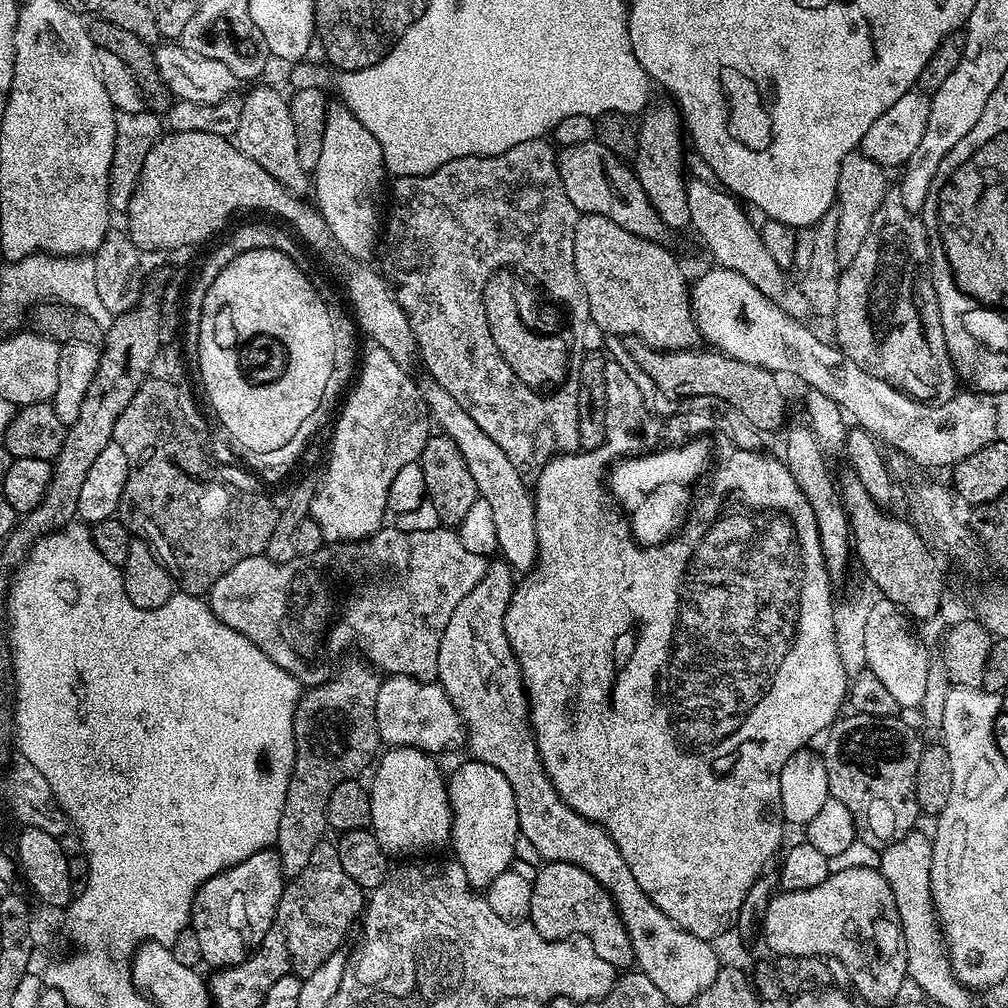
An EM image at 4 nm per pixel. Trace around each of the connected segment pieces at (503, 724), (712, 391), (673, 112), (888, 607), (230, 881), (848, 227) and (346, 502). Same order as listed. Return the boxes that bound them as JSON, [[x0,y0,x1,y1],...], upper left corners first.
[[438,562,722,1005],[623,336,784,434],[634,103,690,229],[864,597,931,709],[190,850,285,970],[834,151,889,266],[310,346,430,546]]

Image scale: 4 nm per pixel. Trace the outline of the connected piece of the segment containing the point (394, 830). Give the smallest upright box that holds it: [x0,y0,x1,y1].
[370,747,452,858]

